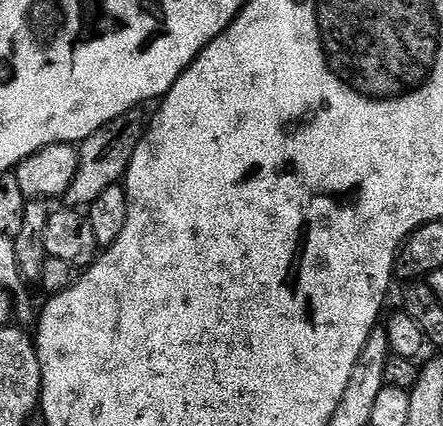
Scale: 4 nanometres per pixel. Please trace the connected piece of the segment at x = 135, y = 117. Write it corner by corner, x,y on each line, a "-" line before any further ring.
133,111
124,117
114,119
108,125
103,125
94,135
90,135
79,146
80,162
78,163
78,175
74,175
74,183
70,183
66,194
66,201
72,207
87,207
106,191
106,187
114,187
123,182
134,151
138,143
144,137
146,117
143,112

